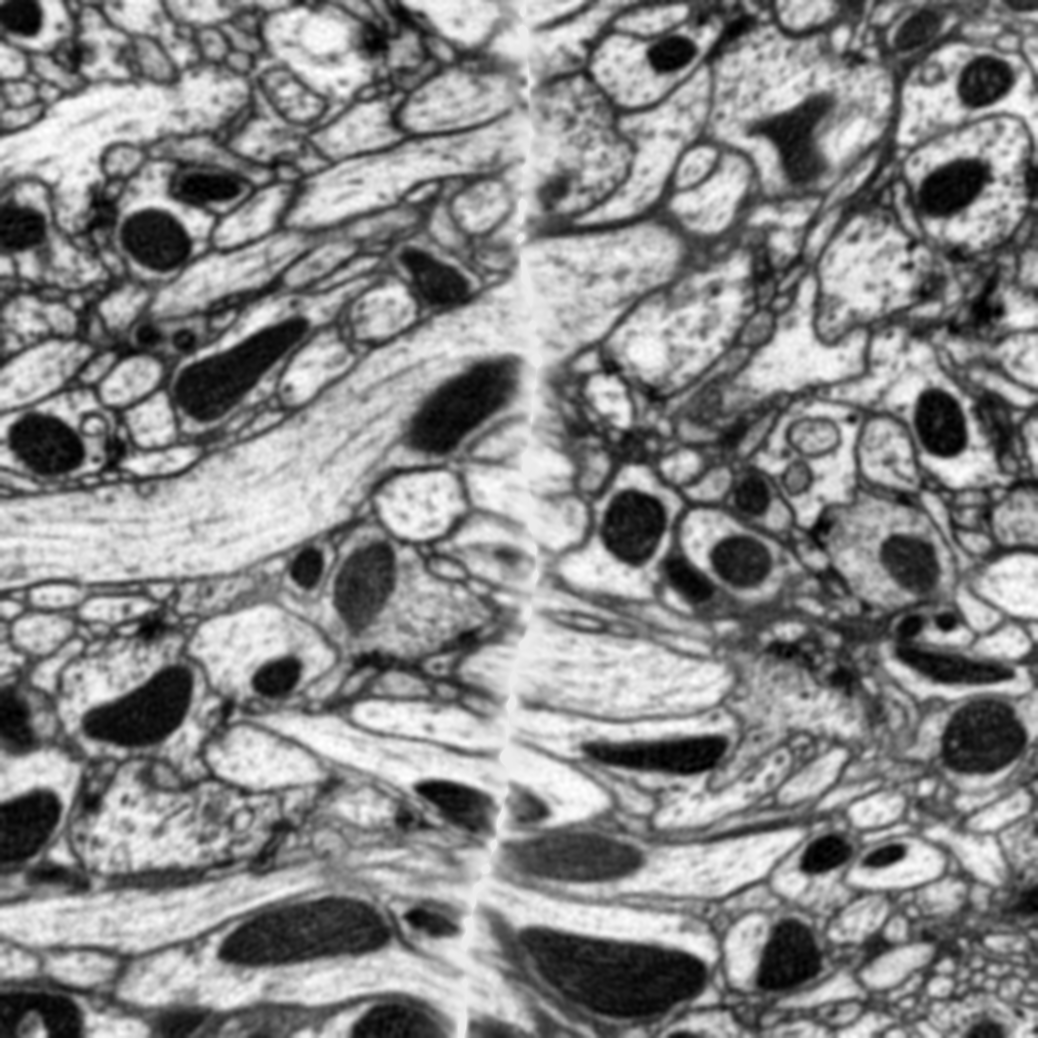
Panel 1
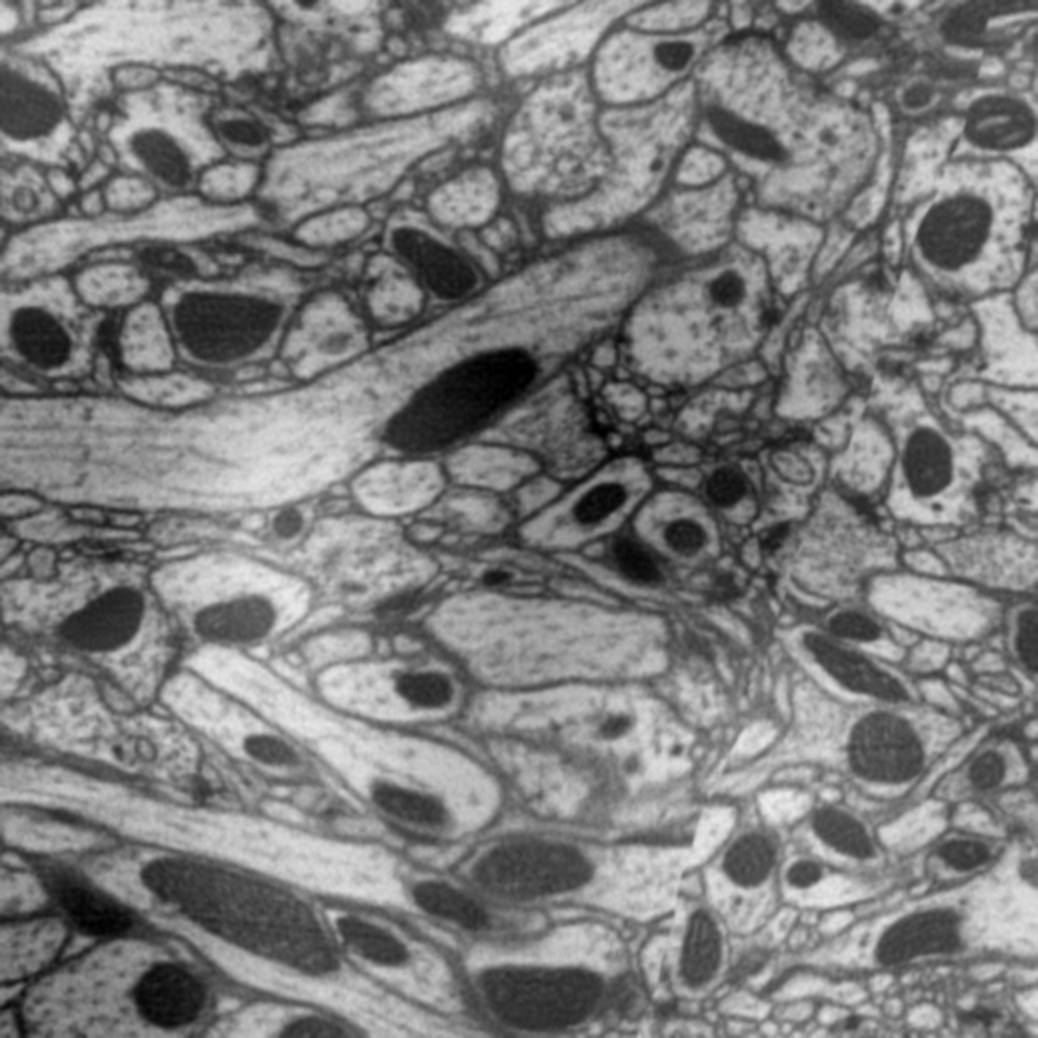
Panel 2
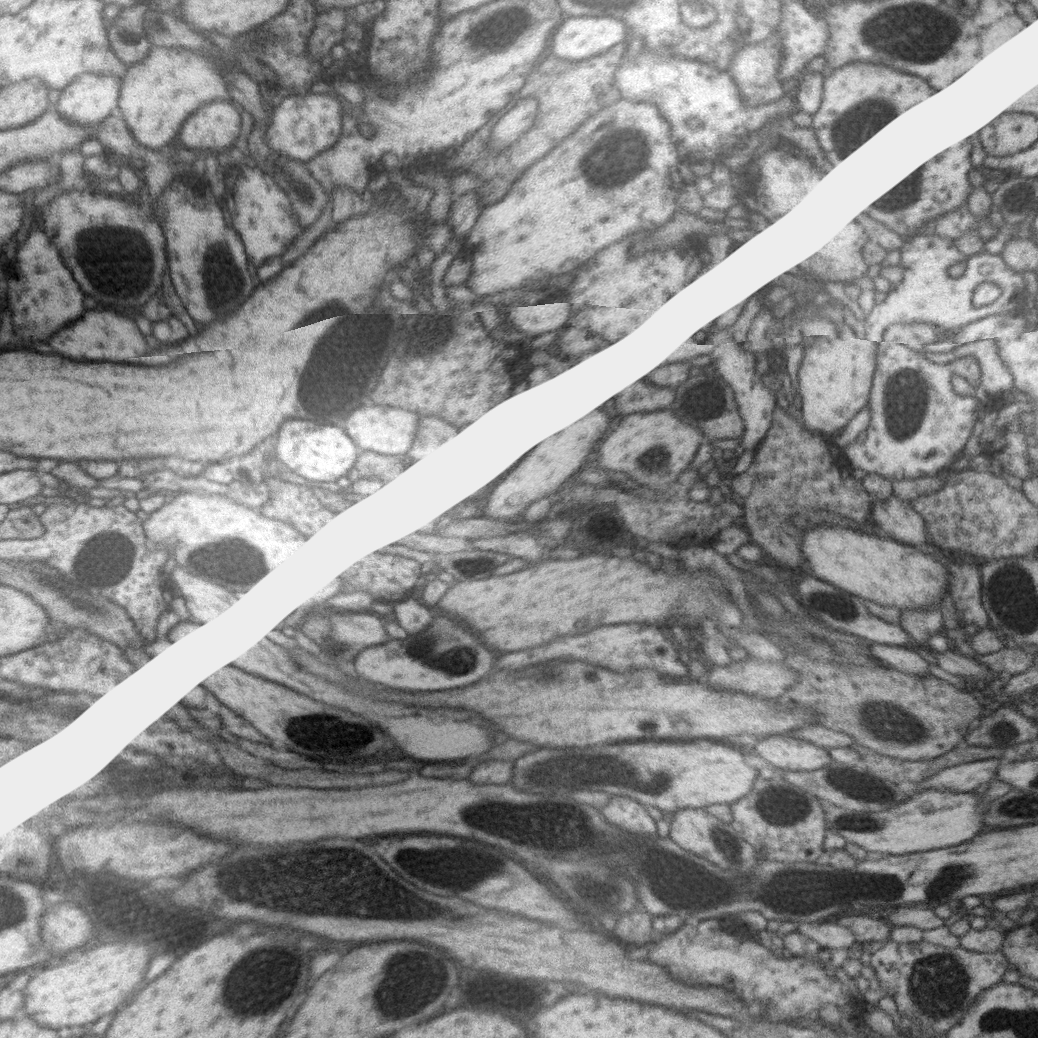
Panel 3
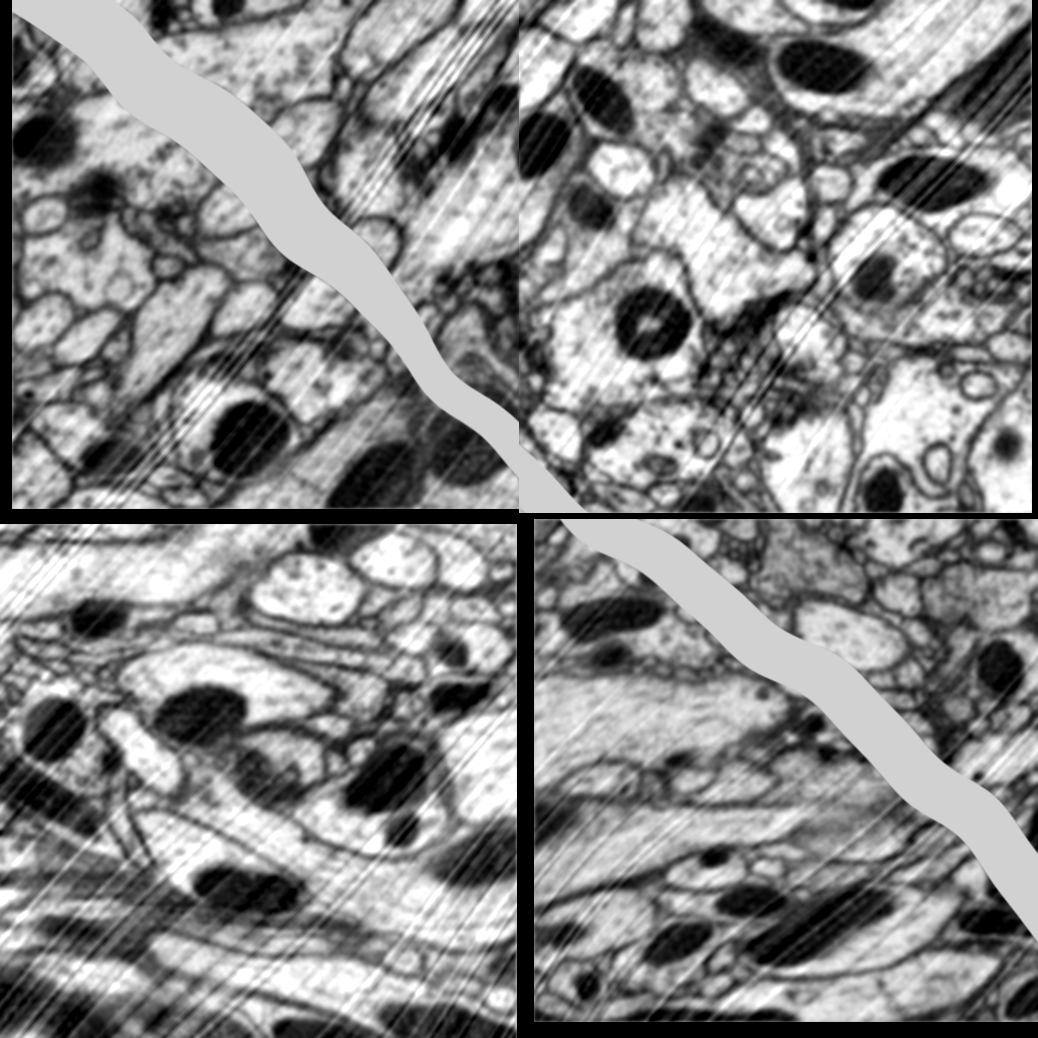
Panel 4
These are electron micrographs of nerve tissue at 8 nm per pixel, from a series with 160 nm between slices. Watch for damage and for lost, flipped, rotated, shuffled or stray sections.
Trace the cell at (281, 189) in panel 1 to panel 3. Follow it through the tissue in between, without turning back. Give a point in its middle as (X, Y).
(93, 97)

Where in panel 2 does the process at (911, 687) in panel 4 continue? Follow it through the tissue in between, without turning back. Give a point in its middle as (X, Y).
(929, 658)

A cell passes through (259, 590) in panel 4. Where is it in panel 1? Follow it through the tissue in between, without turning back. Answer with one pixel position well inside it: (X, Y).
(418, 506)

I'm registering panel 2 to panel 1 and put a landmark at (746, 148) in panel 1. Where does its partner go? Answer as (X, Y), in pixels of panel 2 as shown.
(742, 163)

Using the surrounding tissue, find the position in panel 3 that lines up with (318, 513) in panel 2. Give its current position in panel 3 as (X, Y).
(269, 474)

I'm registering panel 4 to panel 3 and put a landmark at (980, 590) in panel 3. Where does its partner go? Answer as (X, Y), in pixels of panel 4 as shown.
(967, 665)

